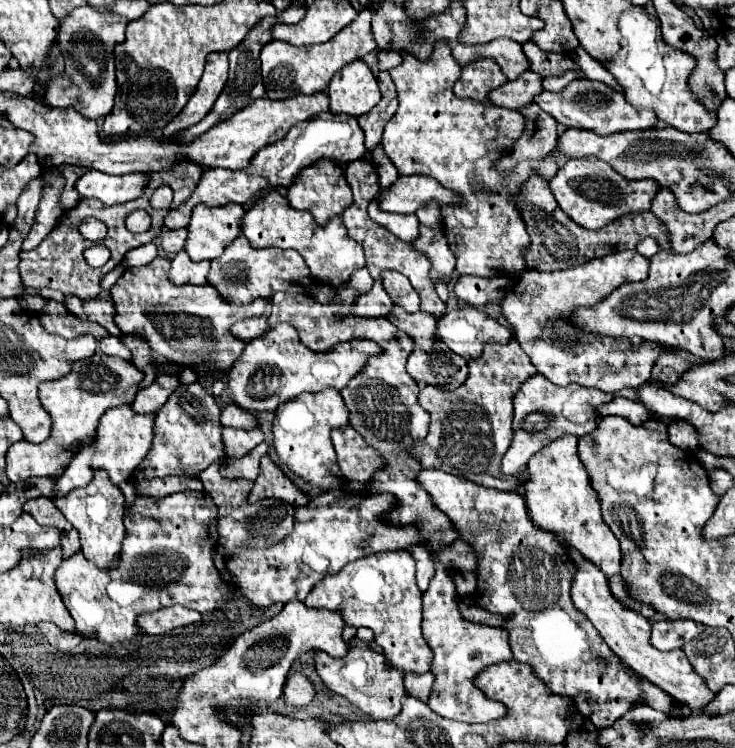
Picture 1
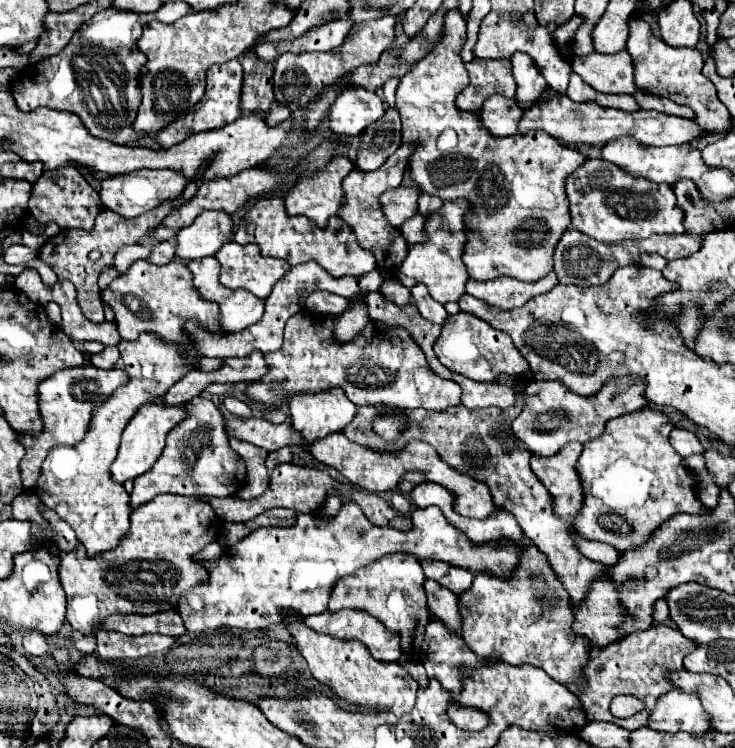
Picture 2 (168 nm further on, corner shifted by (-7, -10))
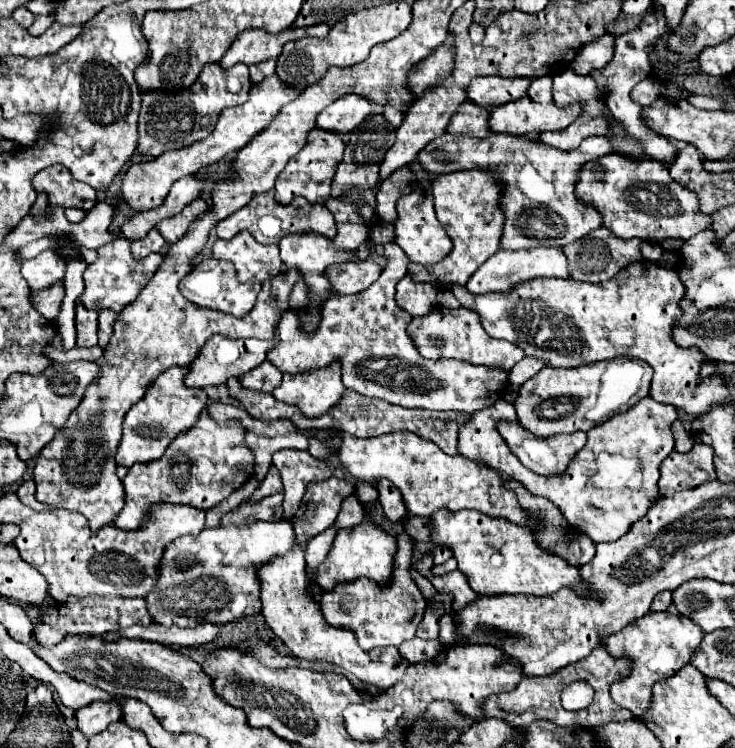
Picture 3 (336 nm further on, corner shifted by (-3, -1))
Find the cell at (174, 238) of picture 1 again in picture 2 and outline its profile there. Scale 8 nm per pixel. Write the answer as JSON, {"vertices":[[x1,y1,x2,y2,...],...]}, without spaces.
{"vertices":[[163,241,151,249,151,255,147,261,153,265,163,265,173,259,175,259,175,241]]}

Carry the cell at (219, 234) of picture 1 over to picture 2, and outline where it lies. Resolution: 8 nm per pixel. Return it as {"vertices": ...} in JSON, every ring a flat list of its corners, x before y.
{"vertices":[[203,211,191,225,177,231,177,257,183,261,201,259,207,255,215,255,219,247,233,239,233,221,225,211]]}

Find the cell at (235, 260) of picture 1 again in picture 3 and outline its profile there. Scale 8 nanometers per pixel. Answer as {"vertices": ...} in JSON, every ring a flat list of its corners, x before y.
{"vertices":[[247,230,239,232,231,240,217,240,213,246,213,258,233,262,237,270,239,282,247,280,269,280,283,270,283,262,279,258,279,246,263,246,255,242]]}

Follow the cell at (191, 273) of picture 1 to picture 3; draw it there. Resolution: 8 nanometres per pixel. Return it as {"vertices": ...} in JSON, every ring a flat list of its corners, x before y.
{"vertices":[[203,258,183,278,183,282,179,284,179,290,183,292,183,296,187,300,191,300,193,304,197,304,201,308,211,308,211,310,219,310,219,312,243,318,255,306,257,294,261,290,261,282,245,282,243,284,243,282,239,282,235,278,235,268,231,266,231,262,227,262,227,260,215,260,215,258]]}

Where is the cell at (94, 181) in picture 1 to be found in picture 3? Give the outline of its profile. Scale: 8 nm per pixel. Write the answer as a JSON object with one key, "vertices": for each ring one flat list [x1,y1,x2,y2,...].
{"vertices":[[277,74,265,78,261,84,251,86,249,92,249,100,241,106,233,106,223,110,215,130,205,138,199,140,191,146,185,146,181,150,171,150,165,152,149,162,137,162,133,164,125,174,123,174,123,184,121,184,121,192,119,192,119,200,125,202,127,206,131,206,135,212,145,212,151,210,159,204,163,204,169,188,173,186,173,182,177,182,183,176,189,174,197,174,201,168,211,166,213,162,219,162,223,156,233,154,235,150,241,150,243,146,247,146,247,142,251,142,251,138,255,138,271,120,275,120,275,114,279,114,283,104,289,104,291,100,297,98,297,90,283,84,279,78,275,78]]}

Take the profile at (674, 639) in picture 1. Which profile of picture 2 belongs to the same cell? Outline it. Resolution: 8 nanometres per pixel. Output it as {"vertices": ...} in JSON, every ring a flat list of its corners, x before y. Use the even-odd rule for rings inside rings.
{"vertices":[[653,625,647,631,637,631,621,639,619,643,613,643,611,647,593,651,589,657,587,667,583,669,583,683,569,683,565,685,571,693,577,695,579,707,583,707,585,719,589,721,611,721,623,729,635,731,639,727,647,725,647,713,655,705,655,699,667,691,673,689,667,675,671,671,683,669,683,657,689,655,695,649,695,645,683,635,679,635,677,629,665,627,665,625],[615,695,633,695,647,703,647,711,633,715,629,719,615,719,609,715,609,703]]}

